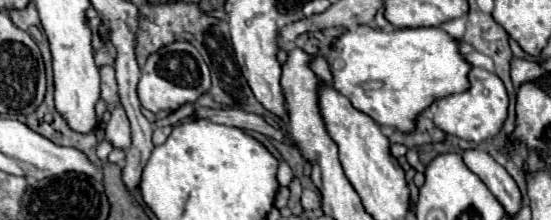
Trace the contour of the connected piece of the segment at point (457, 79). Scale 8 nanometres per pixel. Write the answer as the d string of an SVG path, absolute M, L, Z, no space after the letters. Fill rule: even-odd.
M358 26L358 30L346 30L336 38L328 54L328 64L334 76L334 88L342 92L356 110L400 132L412 132L414 118L434 100L464 92L470 70L470 64L458 52L456 40L440 28L396 28L384 32ZM338 58L342 68L334 64Z

